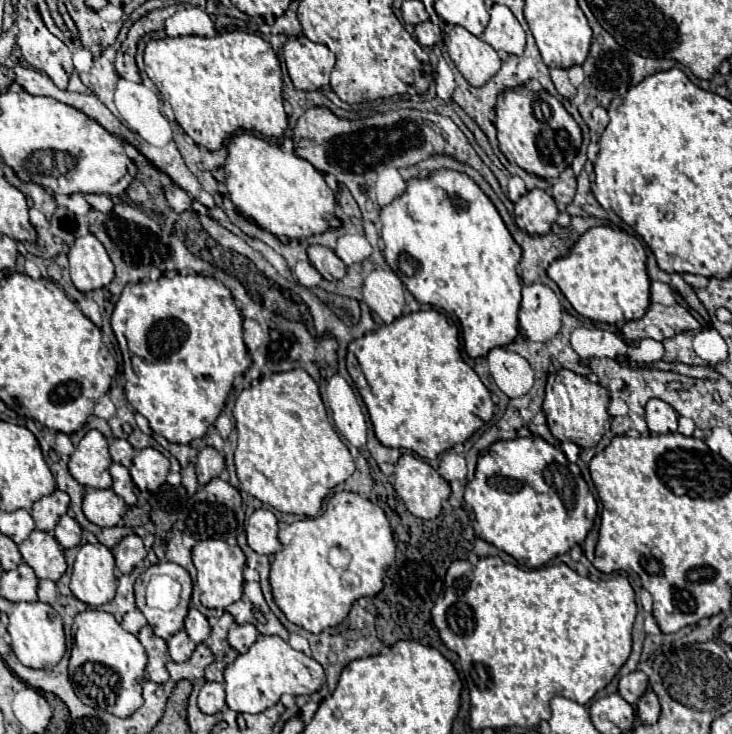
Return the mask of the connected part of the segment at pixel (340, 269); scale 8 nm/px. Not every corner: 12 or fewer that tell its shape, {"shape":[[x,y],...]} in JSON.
{"shape":[[310,246],[308,258],[330,282],[346,274],[346,264],[326,246]]}

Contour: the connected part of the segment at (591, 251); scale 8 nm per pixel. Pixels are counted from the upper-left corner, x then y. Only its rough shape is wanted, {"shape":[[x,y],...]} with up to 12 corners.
{"shape":[[588,228],[548,276],[572,308],[622,326],[650,304],[636,236]]}

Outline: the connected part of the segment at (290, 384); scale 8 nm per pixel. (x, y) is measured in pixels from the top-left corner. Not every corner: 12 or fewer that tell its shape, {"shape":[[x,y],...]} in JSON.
{"shape":[[306,370],[232,414],[240,488],[316,516],[354,472]]}

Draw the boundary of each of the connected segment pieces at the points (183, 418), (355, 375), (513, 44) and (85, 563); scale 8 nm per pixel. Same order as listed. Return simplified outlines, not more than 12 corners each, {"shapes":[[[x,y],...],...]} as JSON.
{"shapes":[[[126,284],[124,392],[190,444],[252,364],[230,290]],[[434,308],[352,340],[376,438],[432,460],[494,414]],[[506,6],[490,8],[482,40],[522,56],[526,32]],[[84,544],[72,568],[72,594],[108,604],[116,594],[114,556]]]}

